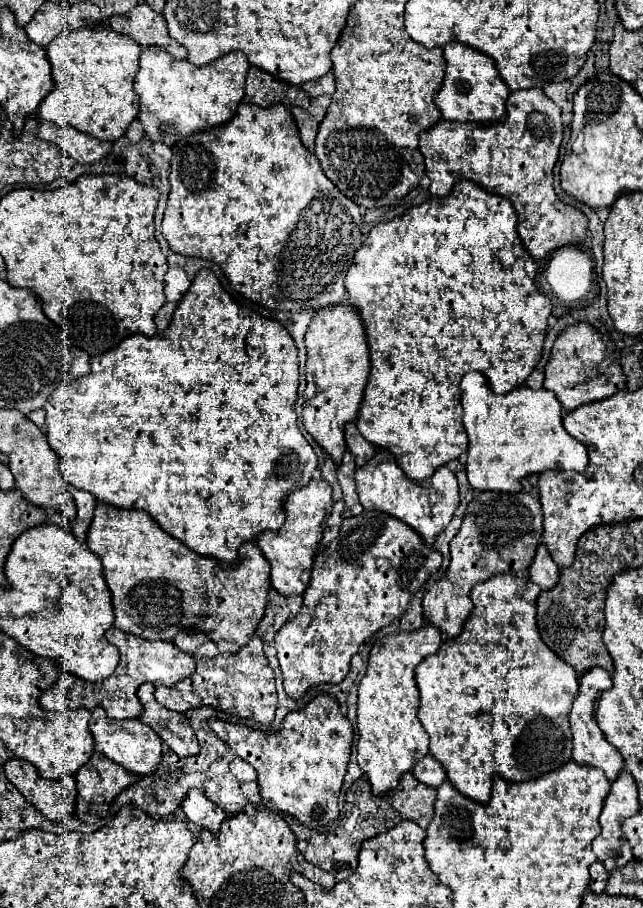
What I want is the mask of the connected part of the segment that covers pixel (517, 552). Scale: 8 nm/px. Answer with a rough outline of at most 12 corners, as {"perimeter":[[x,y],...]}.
{"perimeter":[[538,476],[476,492],[422,614],[446,640],[470,590],[528,570],[542,536]]}

